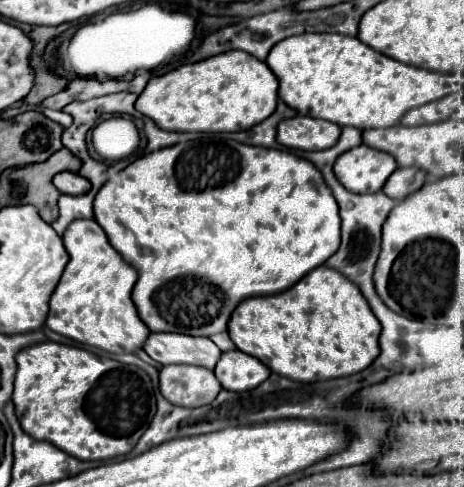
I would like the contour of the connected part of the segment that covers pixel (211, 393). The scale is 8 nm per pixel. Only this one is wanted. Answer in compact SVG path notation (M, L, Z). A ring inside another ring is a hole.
M167 365L159 375L161 395L179 407L203 407L211 403L221 385L215 373L197 365Z

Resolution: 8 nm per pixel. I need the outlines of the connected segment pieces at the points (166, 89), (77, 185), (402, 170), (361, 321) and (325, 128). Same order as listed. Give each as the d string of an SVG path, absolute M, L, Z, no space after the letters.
M227 51L215 57L209 57L199 63L181 65L175 71L169 71L161 77L153 77L143 93L139 95L135 109L157 123L157 127L167 131L247 131L255 123L267 119L277 107L277 77L267 67L267 63L247 55L245 51Z
M69 171L55 175L53 183L65 195L83 195L91 189L91 183L85 177L81 177L79 173L69 173Z
M399 167L395 175L391 175L383 187L383 193L395 201L405 199L411 191L419 191L427 181L427 173L419 167Z
M325 265L309 271L301 281L283 293L247 297L229 319L229 335L239 351L257 357L271 371L301 383L347 377L367 369L381 353L379 333L381 323L369 309L361 291L345 275L339 275L339 271Z
M293 117L285 119L277 127L277 141L291 149L319 151L333 147L341 135L341 129L335 123L313 119L313 117Z

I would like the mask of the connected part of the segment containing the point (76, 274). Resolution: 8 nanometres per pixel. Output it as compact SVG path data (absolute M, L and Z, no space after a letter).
M77 219L73 221L67 231L63 233L63 245L69 253L69 263L51 295L51 303L49 303L49 315L47 315L47 321L45 325L59 333L59 335L65 335L77 343L85 343L85 345L91 345L91 347L99 347L99 349L105 349L105 351L111 351L111 353L119 353L119 347L125 351L125 353L133 353L135 349L143 347L145 339L149 337L149 329L147 325L139 319L137 315L137 309L131 301L131 289L137 281L137 271L127 265L121 255L111 247L105 231L99 227L99 223L95 219Z

